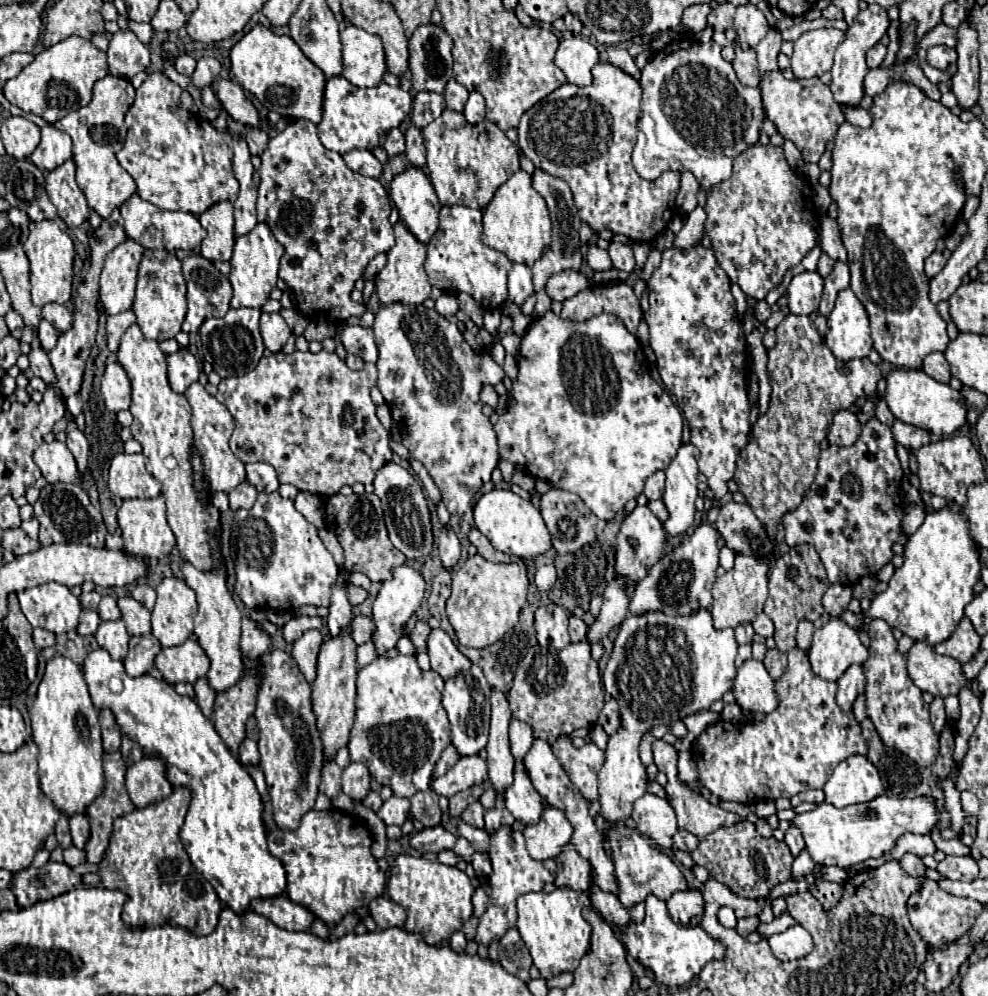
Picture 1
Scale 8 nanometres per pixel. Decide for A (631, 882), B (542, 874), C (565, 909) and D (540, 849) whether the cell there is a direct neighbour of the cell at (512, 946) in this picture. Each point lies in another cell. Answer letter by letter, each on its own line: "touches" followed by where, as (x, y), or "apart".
A: apart
B: touches (506, 932)
C: touches (525, 945)
D: apart

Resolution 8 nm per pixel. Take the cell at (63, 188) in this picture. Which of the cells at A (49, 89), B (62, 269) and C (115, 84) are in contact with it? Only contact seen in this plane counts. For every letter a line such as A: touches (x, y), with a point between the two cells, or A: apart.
A: apart
B: touches (63, 224)
C: touches (80, 187)

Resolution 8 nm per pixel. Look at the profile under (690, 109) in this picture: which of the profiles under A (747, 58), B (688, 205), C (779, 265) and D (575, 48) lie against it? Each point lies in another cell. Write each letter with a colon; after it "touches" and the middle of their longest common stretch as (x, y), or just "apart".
A: touches (738, 78)
B: touches (692, 175)
C: touches (731, 167)
D: apart

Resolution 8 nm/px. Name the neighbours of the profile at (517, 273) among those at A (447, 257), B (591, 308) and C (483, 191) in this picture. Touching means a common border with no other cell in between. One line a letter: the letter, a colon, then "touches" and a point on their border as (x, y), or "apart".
A: touches (507, 280)
B: apart
C: apart

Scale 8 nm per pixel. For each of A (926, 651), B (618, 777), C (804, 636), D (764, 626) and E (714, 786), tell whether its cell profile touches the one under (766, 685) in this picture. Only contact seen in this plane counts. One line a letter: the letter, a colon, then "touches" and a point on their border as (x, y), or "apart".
A: apart
B: touches (734, 678)
C: apart
D: apart
E: touches (777, 698)

